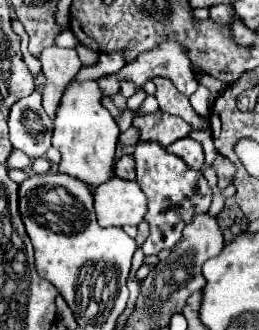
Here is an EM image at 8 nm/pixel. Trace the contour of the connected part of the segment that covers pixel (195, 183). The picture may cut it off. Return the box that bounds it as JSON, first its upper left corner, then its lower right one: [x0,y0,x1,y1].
[133,144,211,256]

